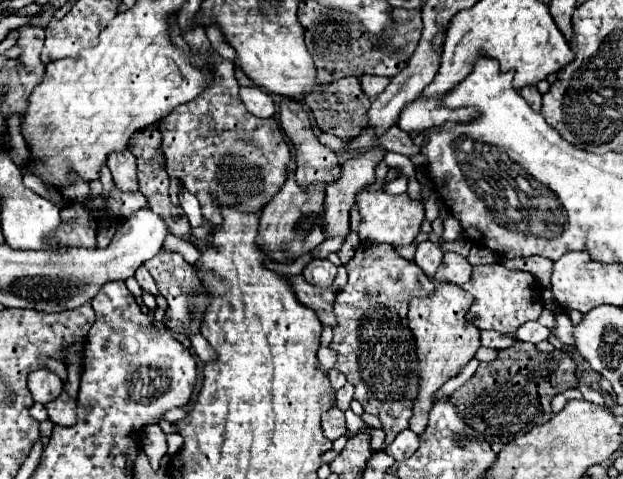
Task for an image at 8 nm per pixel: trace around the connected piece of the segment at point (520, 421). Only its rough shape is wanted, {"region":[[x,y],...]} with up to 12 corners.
{"region":[[516,341],[448,401],[488,443],[552,417],[576,363]]}

